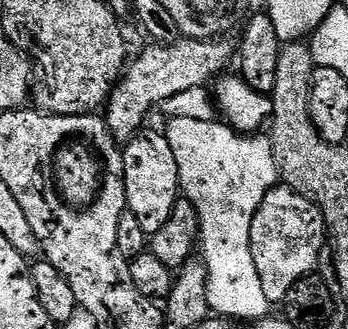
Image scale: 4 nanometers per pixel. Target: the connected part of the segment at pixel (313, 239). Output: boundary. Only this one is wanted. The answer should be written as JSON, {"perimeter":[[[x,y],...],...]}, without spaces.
{"perimeter":[[[286,187],[270,189],[257,207],[251,232],[251,250],[253,263],[257,263],[257,275],[261,275],[261,288],[265,290],[265,299],[281,303],[293,283],[302,277],[310,277],[319,265],[319,256],[324,256],[328,244],[327,228],[321,211],[309,199],[297,191]]]}

